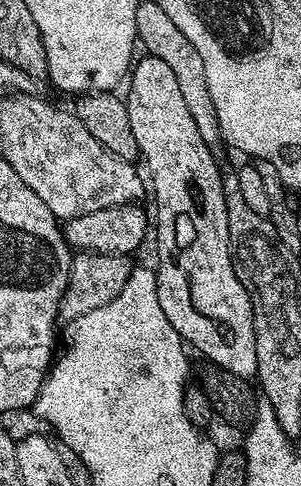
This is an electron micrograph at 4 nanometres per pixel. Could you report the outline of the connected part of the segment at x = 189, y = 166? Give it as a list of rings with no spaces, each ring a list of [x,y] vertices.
[[[144,56],[144,59],[139,62],[140,59],[131,67],[130,77],[126,82],[126,87],[128,86],[126,101],[128,103],[128,115],[130,116],[130,129],[134,131],[134,140],[138,140],[138,148],[143,161],[148,161],[148,170],[152,173],[150,190],[156,193],[156,218],[154,214],[156,263],[154,263],[154,269],[156,272],[156,283],[158,284],[158,304],[162,304],[162,312],[166,312],[166,320],[170,320],[170,324],[174,324],[174,328],[179,332],[185,343],[193,351],[196,349],[198,353],[205,354],[209,358],[207,361],[211,365],[220,366],[226,372],[234,372],[234,376],[239,378],[255,379],[258,356],[256,355],[256,333],[252,323],[252,305],[246,296],[246,288],[242,288],[242,284],[234,272],[234,264],[230,256],[230,228],[226,220],[224,174],[222,169],[220,170],[219,164],[216,163],[217,155],[206,144],[206,140],[202,140],[201,134],[198,133],[198,124],[194,124],[194,116],[190,116],[190,111],[186,109],[186,103],[182,97],[182,91],[178,89],[178,79],[174,77],[174,71],[163,60],[158,60],[151,56]]]

